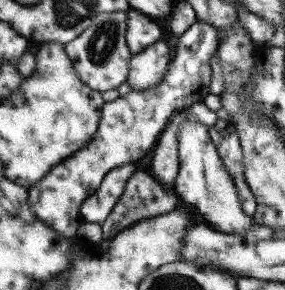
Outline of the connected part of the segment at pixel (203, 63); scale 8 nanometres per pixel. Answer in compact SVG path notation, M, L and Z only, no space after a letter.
M197 19L179 36L175 56L170 59L167 71L157 86L141 91L131 89L124 96L119 95L115 100L105 102L102 105L101 115L93 139L87 142L85 147L78 149L75 153L54 165L39 181L36 181L26 190L28 193L26 203L35 220L43 222L59 236L76 242L76 230L79 224L83 222L79 213L79 206L88 195L94 193L103 176L114 167L133 163L139 157L146 155L147 151L156 143L157 136L175 111L179 111L191 104L202 102L203 98L209 93L208 83L209 77L211 77L209 60L216 51L218 42L215 27L203 19Z

